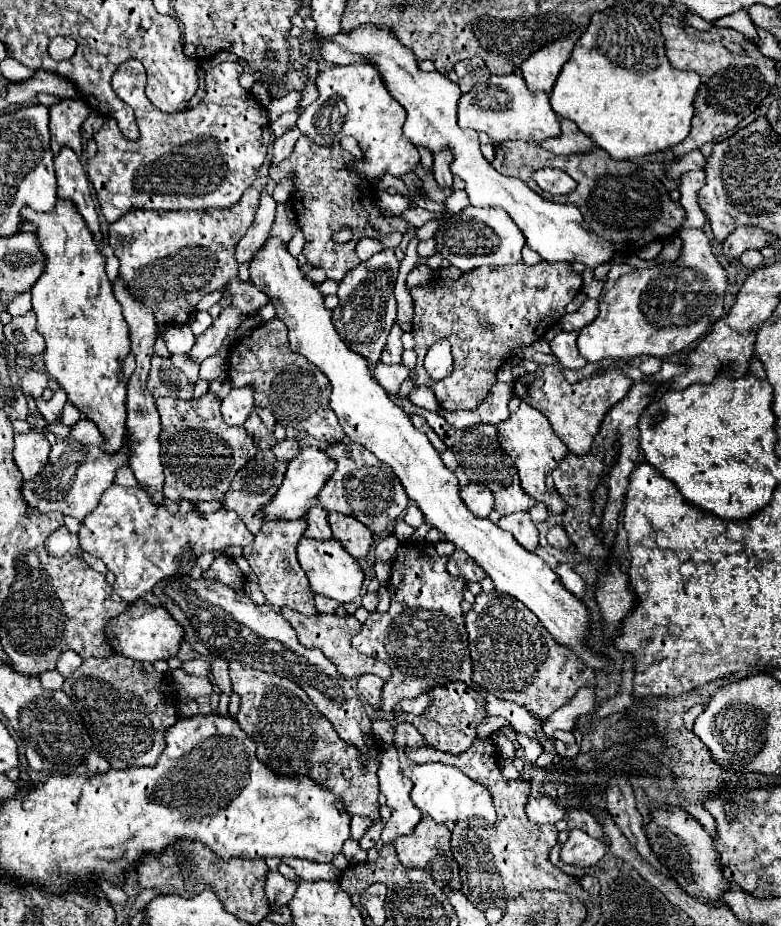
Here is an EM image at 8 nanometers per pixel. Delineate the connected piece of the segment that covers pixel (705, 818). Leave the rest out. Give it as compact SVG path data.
M688 807L690 809L690 815L710 833L710 837L712 839L716 839L716 821L714 821L714 817L708 813L708 811L704 811L704 807Z

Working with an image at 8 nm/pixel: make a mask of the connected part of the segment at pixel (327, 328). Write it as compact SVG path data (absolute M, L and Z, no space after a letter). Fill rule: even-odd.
M268 237L250 259L248 267L250 281L268 295L276 309L276 317L288 327L290 349L306 357L328 377L330 409L336 413L338 423L350 441L366 447L380 461L392 467L410 501L414 501L424 513L424 519L442 531L450 543L454 543L458 549L464 549L488 573L496 591L522 601L542 621L552 637L560 645L570 647L586 665L596 669L608 665L608 661L594 655L586 647L590 619L588 609L562 585L560 577L550 569L550 565L546 565L536 553L526 551L520 543L516 543L508 531L502 531L488 519L470 515L468 507L458 495L460 487L456 475L444 467L438 451L428 443L428 437L412 425L410 417L390 399L384 387L378 385L368 369L366 359L350 351L346 343L338 339L338 333L332 325L332 311L324 307L324 295L312 281L306 279L298 261L286 251L286 245L280 241L280 237Z

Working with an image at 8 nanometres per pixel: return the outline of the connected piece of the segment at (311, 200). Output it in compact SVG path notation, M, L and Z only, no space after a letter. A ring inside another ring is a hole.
M302 135L296 141L296 147L288 159L282 163L276 163L270 167L270 177L278 183L282 179L292 177L296 191L290 197L290 203L296 211L300 229L304 233L306 245L304 245L304 257L310 265L322 267L328 275L328 279L340 281L350 269L354 269L360 259L356 255L356 243L362 237L380 237L392 231L406 233L408 223L402 217L386 217L376 205L376 187L374 185L360 185L362 177L352 171L352 155L344 151L340 145L332 147L320 147L310 137ZM342 227L352 227L354 237L344 243L336 245L330 237L340 231Z

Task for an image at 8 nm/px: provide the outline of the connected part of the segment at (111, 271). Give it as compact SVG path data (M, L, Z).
M106 245L100 249L100 253L106 257L106 267L104 267L106 275L110 281L114 281L118 277L118 259L114 257L114 251L110 251L110 247L106 247Z

